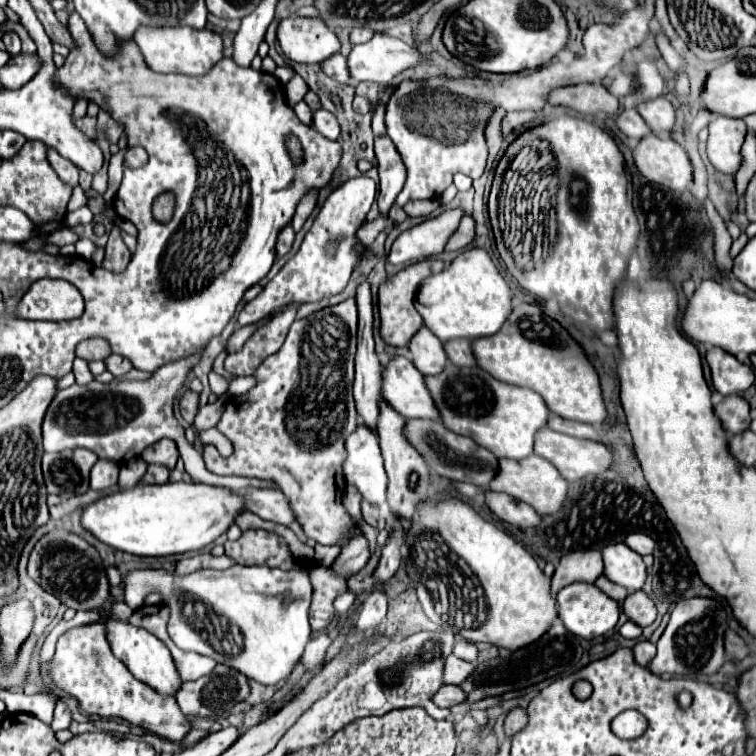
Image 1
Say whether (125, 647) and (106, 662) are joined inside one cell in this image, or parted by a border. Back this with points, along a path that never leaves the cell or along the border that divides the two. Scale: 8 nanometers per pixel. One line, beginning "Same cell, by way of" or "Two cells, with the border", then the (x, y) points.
Two cells, with the border (102, 621), (113, 655), (119, 661), (122, 661), (124, 666), (140, 682), (152, 687), (152, 690), (157, 691), (158, 694), (174, 696)

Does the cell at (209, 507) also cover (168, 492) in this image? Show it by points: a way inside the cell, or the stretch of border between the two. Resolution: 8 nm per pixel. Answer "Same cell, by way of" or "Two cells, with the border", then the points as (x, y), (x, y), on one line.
Same cell, by way of (189, 504)

